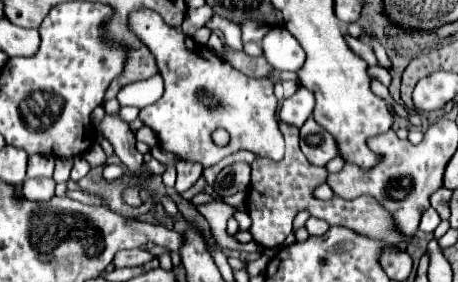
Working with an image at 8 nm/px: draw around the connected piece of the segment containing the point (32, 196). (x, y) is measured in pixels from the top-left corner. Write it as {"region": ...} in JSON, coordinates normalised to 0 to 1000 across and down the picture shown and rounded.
{"region":[[[57,635],[52,699],[61,713],[109,713],[118,699],[118,635]]]}

